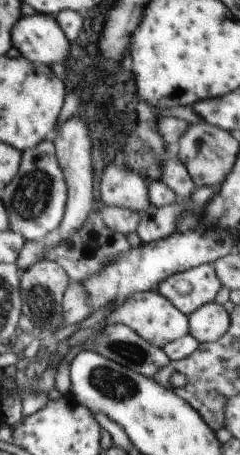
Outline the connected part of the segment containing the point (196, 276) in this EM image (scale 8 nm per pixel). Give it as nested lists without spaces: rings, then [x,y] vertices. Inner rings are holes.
[[[205,264],[169,276],[158,283],[155,289],[173,303],[179,311],[188,316],[202,305],[213,302],[221,287],[222,283],[217,277],[214,267],[211,264]],[[181,279],[187,281],[192,287],[191,293],[188,295],[180,295],[175,290],[175,283]]]

